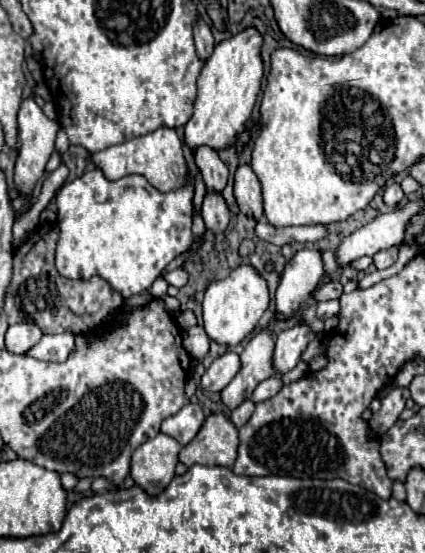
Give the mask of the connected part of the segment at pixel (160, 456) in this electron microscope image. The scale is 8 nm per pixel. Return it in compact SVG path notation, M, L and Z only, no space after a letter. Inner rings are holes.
M158 433L154 439L148 439L132 455L132 479L148 493L154 493L156 483L162 487L168 485L174 477L180 449L182 445L174 437L164 433Z

